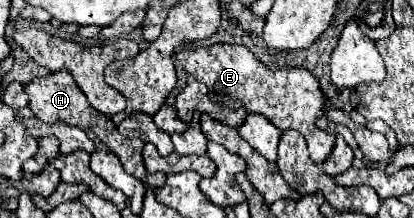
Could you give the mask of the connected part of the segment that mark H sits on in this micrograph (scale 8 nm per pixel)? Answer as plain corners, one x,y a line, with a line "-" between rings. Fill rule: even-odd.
59,71
59,73
51,73
51,75
47,75
47,77
41,77
41,79
33,79
31,83
25,85
25,93
29,95
29,109
35,113
37,119
41,119
41,121
45,121
45,123
63,121
63,123
67,123
67,125
71,125
71,127
79,127
79,129
83,129
83,131
91,129
91,131
97,135
97,139
101,139
101,141
119,157
121,165
125,167
125,171
127,171
129,175
133,175
135,179
143,181
143,183
149,185
149,187
161,187
161,185
163,185
163,183
161,183
161,173
147,173
145,167
143,167
141,151
143,151
145,143
143,143
141,139
127,139
127,137
123,137
123,135
117,131
117,127
115,127
115,123
111,121
111,117
107,117
107,115
103,115
103,113
97,113
97,111
87,103
87,97
85,97
83,91
77,87
77,83
73,81
71,73

